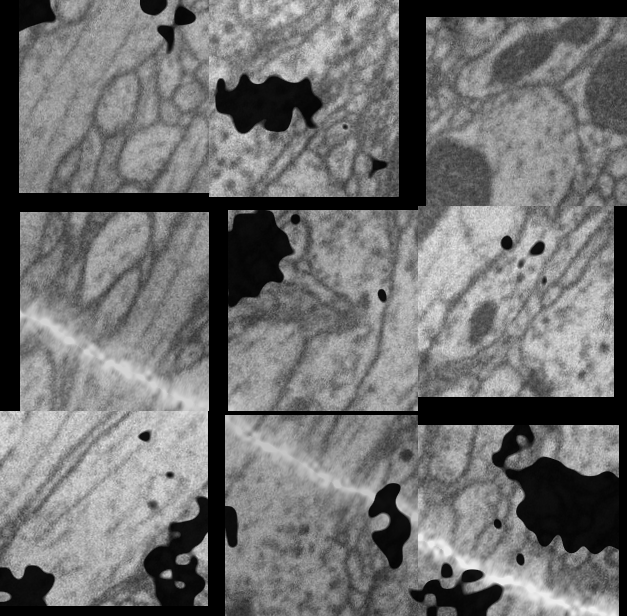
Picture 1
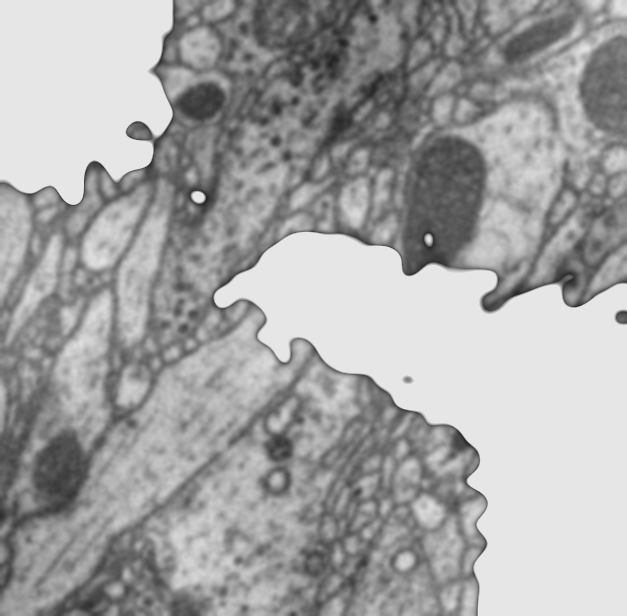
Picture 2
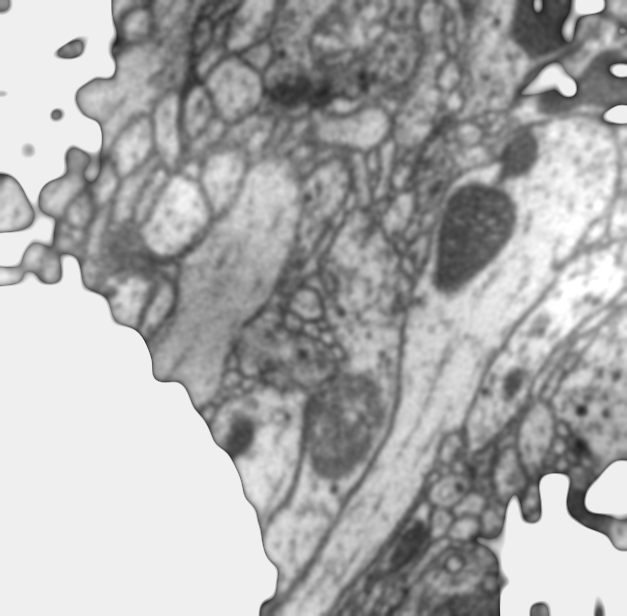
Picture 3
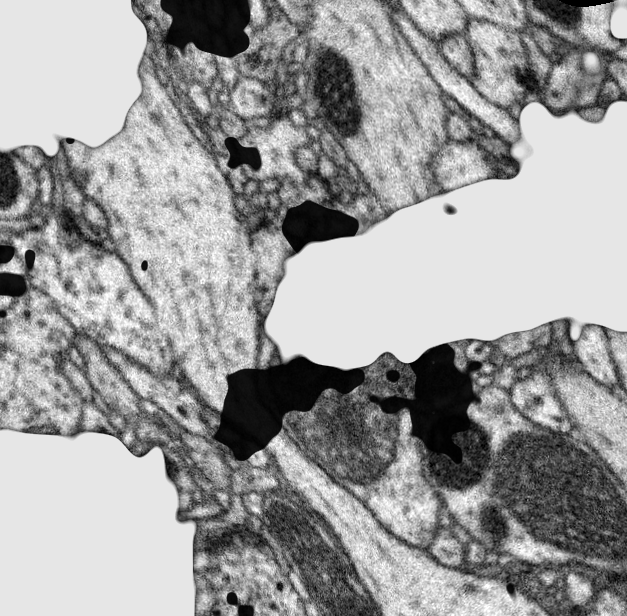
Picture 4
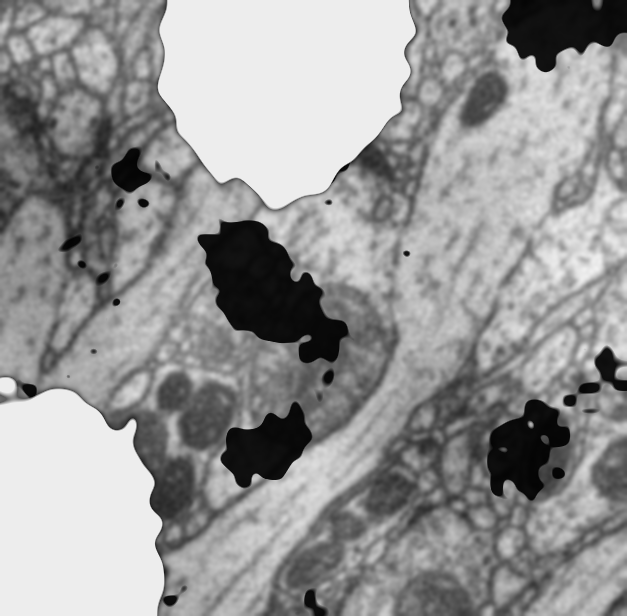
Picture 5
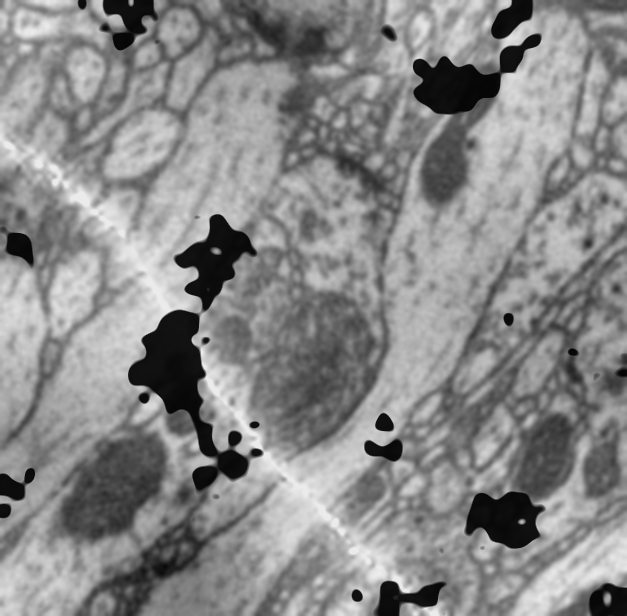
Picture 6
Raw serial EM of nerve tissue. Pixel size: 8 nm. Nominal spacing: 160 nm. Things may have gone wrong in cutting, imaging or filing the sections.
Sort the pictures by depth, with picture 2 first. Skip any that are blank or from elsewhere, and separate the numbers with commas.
2, 1, 3, 6, 5, 4

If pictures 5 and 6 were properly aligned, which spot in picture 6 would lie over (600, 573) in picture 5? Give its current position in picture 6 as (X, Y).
(591, 573)

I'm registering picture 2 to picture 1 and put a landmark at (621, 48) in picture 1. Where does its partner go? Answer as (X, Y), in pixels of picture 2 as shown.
(622, 38)

